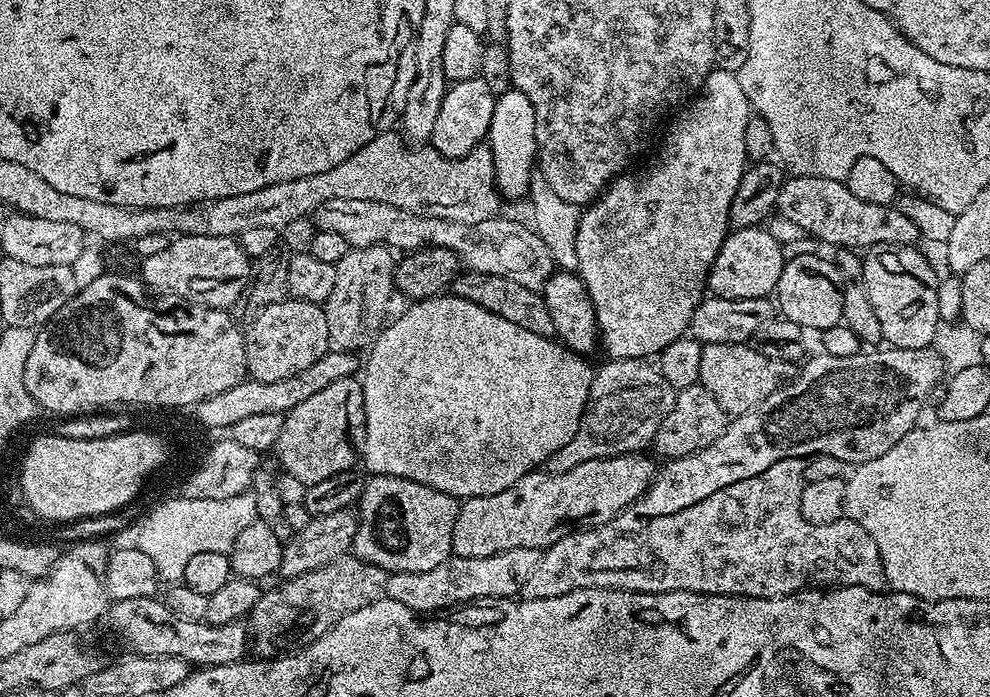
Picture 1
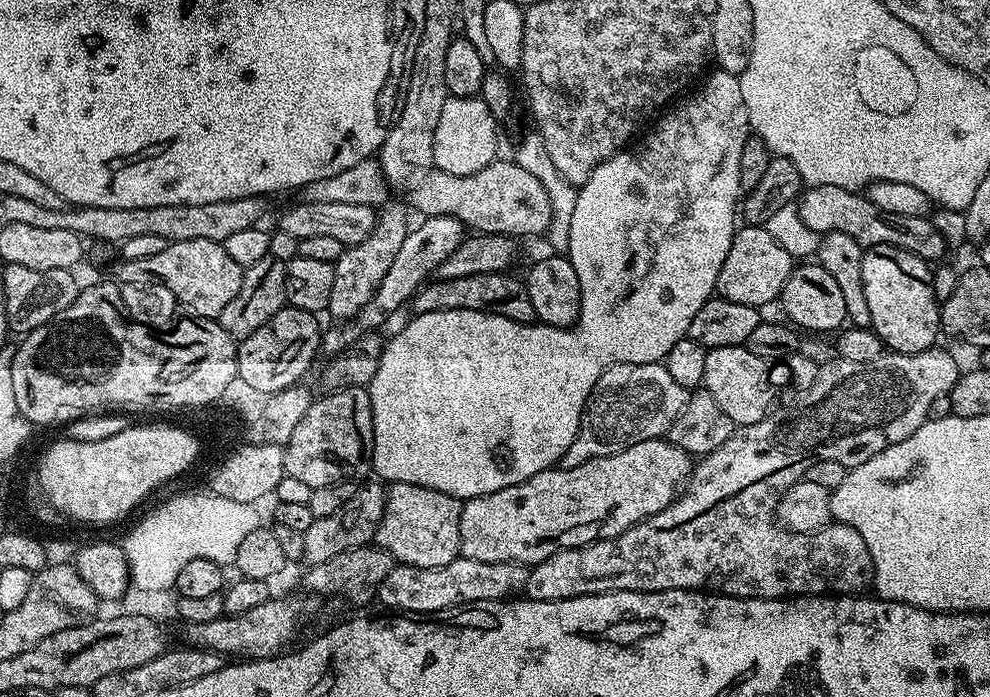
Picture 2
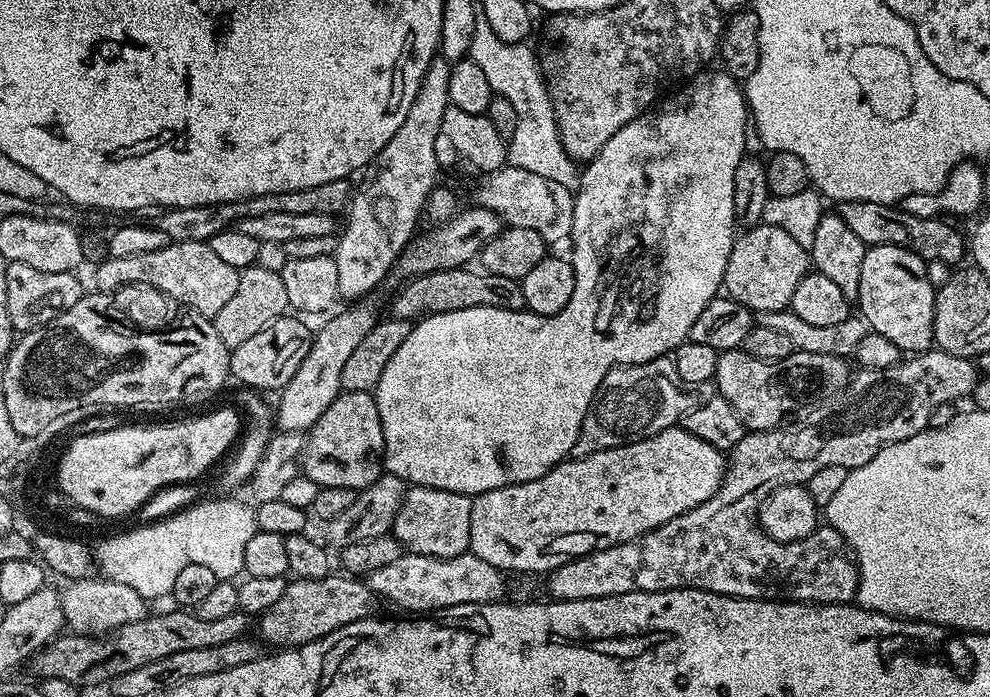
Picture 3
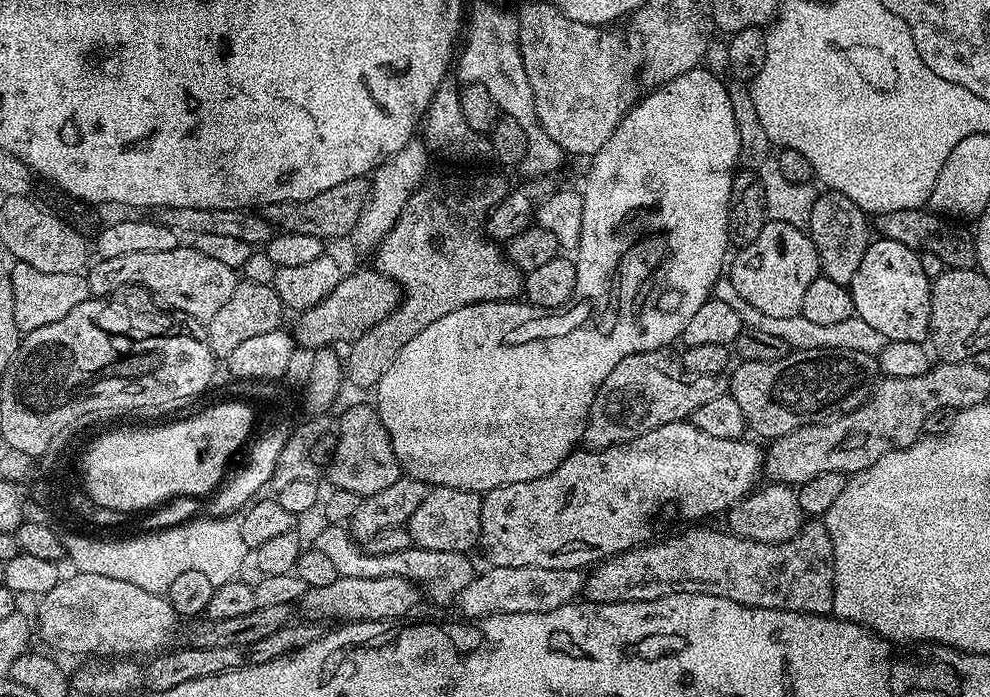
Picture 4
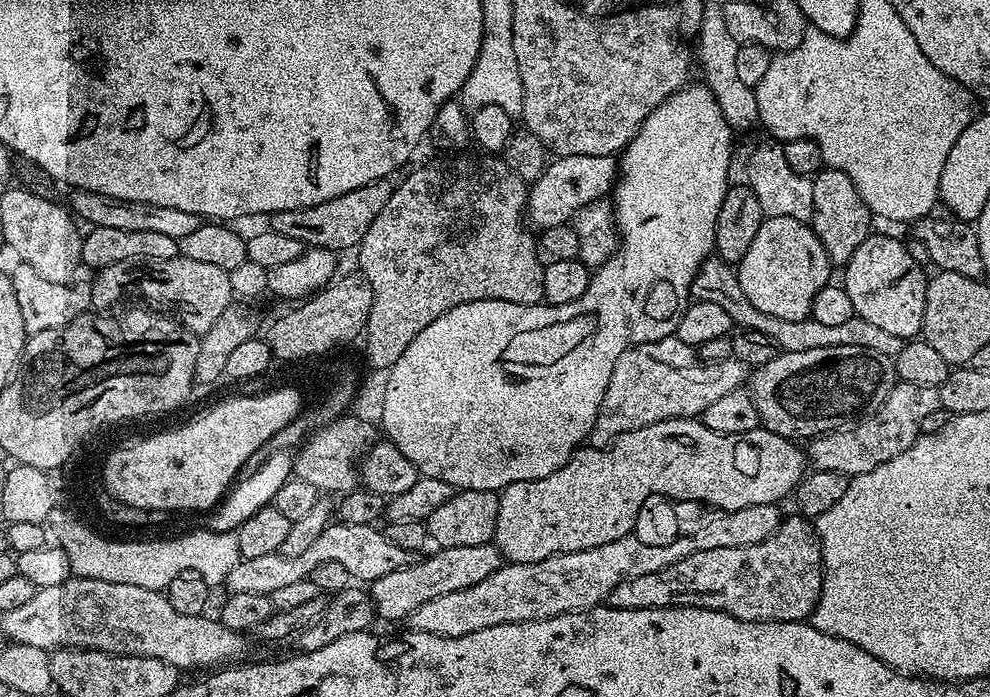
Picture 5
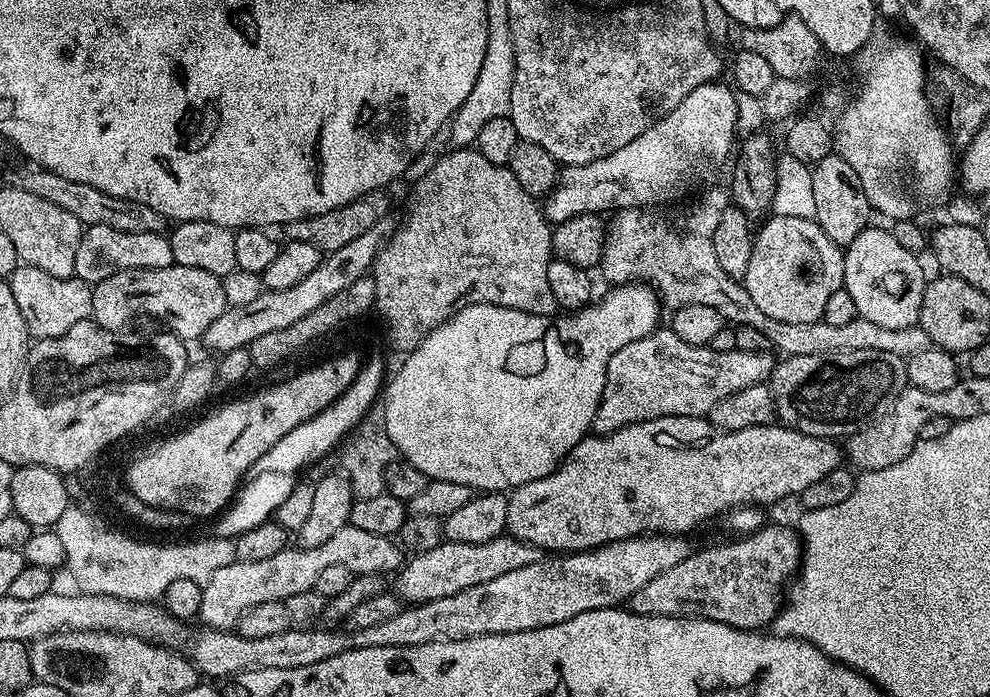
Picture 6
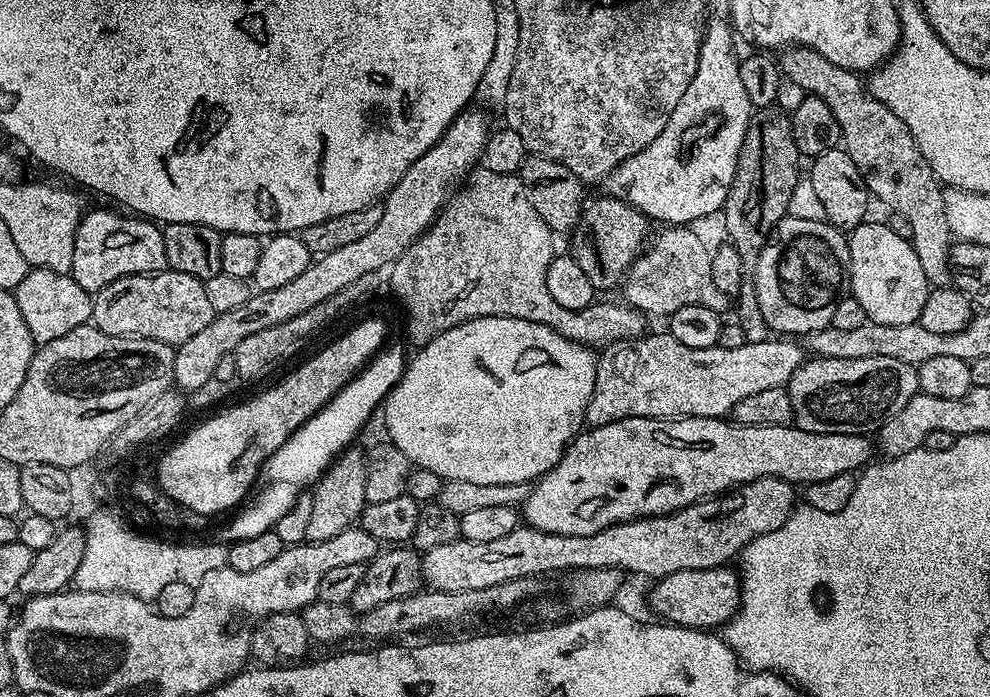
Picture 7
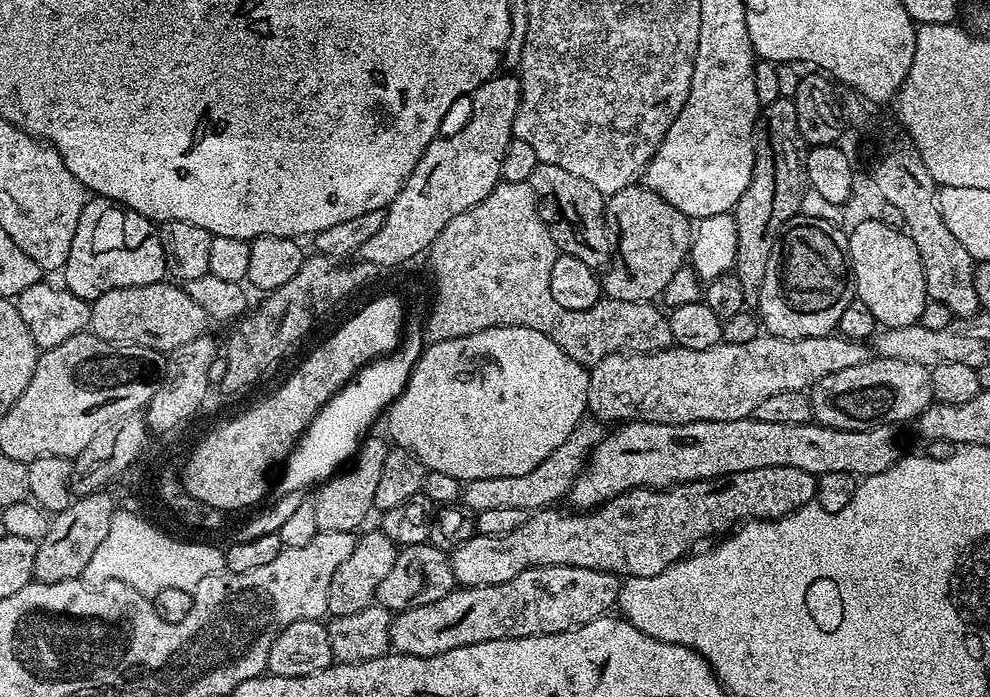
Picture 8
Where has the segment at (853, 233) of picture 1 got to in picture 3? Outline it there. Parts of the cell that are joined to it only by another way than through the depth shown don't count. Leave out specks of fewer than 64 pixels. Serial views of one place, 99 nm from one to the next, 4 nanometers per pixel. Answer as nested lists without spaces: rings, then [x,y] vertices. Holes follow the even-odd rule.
[[[850,202],[839,209],[838,215],[862,238],[866,246],[885,244],[886,246],[898,246],[918,254],[925,262],[937,260],[956,266],[960,259],[966,256],[966,236],[959,232],[944,218],[927,220],[916,218],[913,214],[903,211],[900,206],[891,204],[879,204],[878,202]]]

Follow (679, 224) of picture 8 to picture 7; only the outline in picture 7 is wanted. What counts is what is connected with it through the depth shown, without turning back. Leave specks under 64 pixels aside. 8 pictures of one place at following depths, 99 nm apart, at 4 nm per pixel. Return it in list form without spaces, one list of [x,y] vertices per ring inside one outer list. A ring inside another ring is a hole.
[[[600,194],[597,200],[589,199],[585,203],[580,213],[580,221],[571,229],[570,254],[596,289],[612,288],[615,284],[617,287],[627,276],[628,269],[637,256],[644,251],[650,236],[648,227],[650,227],[648,217],[634,206],[613,196]]]

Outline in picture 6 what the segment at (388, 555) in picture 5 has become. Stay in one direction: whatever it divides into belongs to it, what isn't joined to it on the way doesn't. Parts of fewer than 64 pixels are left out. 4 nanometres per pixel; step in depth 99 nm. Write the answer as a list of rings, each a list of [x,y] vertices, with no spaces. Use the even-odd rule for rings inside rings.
[[[349,526],[338,530],[338,534],[334,534],[334,538],[329,538],[327,542],[322,542],[322,546],[289,546],[278,554],[273,554],[271,558],[262,558],[262,562],[242,562],[236,559],[230,566],[214,570],[214,574],[203,581],[199,619],[210,628],[232,630],[242,614],[258,606],[258,602],[286,601],[294,594],[313,591],[318,582],[318,574],[322,574],[326,566],[346,566],[356,576],[392,574],[401,567],[400,552],[402,553],[401,545],[393,537],[369,534],[367,530]]]

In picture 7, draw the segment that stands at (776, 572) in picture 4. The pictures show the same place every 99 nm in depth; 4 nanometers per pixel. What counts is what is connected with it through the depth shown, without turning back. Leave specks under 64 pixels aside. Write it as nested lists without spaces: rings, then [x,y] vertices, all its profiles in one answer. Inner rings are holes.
[[[725,566],[722,568],[707,568],[706,570],[678,570],[678,574],[659,577],[659,579],[653,583],[656,585],[653,586],[652,593],[648,596],[648,604],[660,615],[657,617],[659,617],[661,621],[670,624],[678,624],[682,628],[703,628],[705,630],[719,629],[721,626],[727,624],[729,620],[734,619],[736,613],[740,611],[740,577],[735,571],[732,573],[730,569],[731,567]]]

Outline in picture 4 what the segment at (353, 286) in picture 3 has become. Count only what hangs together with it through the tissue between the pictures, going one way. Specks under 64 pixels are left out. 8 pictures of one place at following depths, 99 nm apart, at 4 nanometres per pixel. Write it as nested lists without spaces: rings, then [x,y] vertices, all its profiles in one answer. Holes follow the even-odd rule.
[[[414,138],[398,154],[394,154],[376,171],[371,173],[368,201],[354,226],[350,240],[362,251],[371,253],[381,238],[394,226],[394,222],[402,214],[406,202],[414,194],[414,190],[424,183],[428,172],[428,158],[430,152],[419,139]]]

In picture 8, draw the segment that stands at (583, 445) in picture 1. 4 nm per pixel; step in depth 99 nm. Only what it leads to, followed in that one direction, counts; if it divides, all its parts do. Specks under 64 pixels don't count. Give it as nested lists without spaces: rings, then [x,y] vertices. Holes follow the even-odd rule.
[[[759,334],[747,343],[718,343],[710,350],[663,348],[660,352],[615,352],[602,362],[591,365],[588,374],[588,412],[601,422],[645,420],[655,424],[685,424],[686,422],[734,422],[749,419],[759,403],[773,394],[802,392],[811,389],[826,374],[858,366],[870,359],[867,343],[848,340],[839,334],[818,338],[787,340],[781,336]]]

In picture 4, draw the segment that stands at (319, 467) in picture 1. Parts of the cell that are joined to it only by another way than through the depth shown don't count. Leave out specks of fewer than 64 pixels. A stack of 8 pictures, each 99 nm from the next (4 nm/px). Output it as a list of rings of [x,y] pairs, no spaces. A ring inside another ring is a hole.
[[[367,403],[354,409],[346,410],[339,417],[340,441],[336,444],[336,453],[328,464],[328,480],[332,488],[350,490],[361,498],[378,494],[378,490],[386,490],[386,486],[394,486],[402,475],[398,458],[394,454],[394,446],[390,442],[390,434],[386,426],[382,426],[382,418],[375,407]]]

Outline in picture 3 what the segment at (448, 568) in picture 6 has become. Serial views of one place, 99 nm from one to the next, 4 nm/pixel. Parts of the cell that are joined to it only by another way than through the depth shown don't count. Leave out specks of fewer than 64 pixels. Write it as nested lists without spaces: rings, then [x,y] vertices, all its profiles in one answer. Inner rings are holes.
[[[330,574],[317,580],[289,579],[282,598],[278,598],[278,602],[274,602],[274,606],[259,617],[259,639],[265,645],[276,644],[272,646],[280,650],[300,648],[342,626],[350,626],[350,622],[364,620],[377,611],[378,597],[363,579],[347,574],[336,575]]]

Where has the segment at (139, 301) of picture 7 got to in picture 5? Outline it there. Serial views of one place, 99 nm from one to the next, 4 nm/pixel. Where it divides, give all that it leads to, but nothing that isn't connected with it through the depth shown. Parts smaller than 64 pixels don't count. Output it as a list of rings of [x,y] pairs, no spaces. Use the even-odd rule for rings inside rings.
[[[177,254],[165,260],[127,260],[114,262],[114,266],[106,266],[95,273],[96,280],[92,285],[92,308],[112,310],[120,300],[122,290],[129,287],[140,288],[140,292],[148,300],[156,304],[165,304],[178,317],[185,328],[203,334],[218,322],[222,310],[233,303],[232,287],[228,272],[207,262],[197,262],[194,258],[186,258]]]

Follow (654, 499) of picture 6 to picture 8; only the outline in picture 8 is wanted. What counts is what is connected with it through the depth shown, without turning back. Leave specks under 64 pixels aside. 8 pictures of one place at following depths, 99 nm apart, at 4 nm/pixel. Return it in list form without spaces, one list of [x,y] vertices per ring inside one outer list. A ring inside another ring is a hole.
[[[755,418],[746,420],[735,420],[734,422],[686,422],[685,424],[655,424],[654,422],[646,422],[645,420],[629,420],[620,422],[615,425],[616,428],[607,433],[602,442],[598,442],[598,446],[592,451],[592,455],[588,457],[587,465],[576,481],[572,484],[570,493],[571,507],[576,510],[591,510],[600,507],[608,500],[613,500],[618,494],[629,492],[632,488],[670,488],[674,484],[684,484],[686,482],[694,482],[695,480],[713,480],[716,476],[729,476],[730,474],[738,474],[742,470],[758,470],[762,466],[798,466],[798,470],[806,470],[810,474],[814,474],[819,478],[822,474],[830,474],[831,472],[850,472],[857,478],[873,476],[874,474],[882,474],[882,470],[886,470],[890,466],[894,466],[902,455],[900,444],[896,441],[896,436],[891,427],[871,428],[865,432],[855,432],[854,430],[838,430],[837,428],[827,428],[815,422],[811,424],[795,424],[794,426],[786,426],[782,422],[762,422]]]

